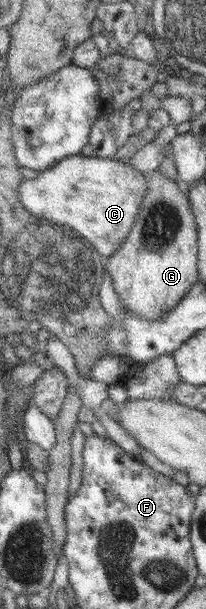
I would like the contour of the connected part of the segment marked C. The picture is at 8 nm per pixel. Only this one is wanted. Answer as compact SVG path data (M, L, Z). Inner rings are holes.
M73 155L45 171L38 171L35 179L25 179L18 192L20 204L31 215L70 227L107 259L119 251L137 223L148 192L147 183L148 176L137 172L131 162Z

